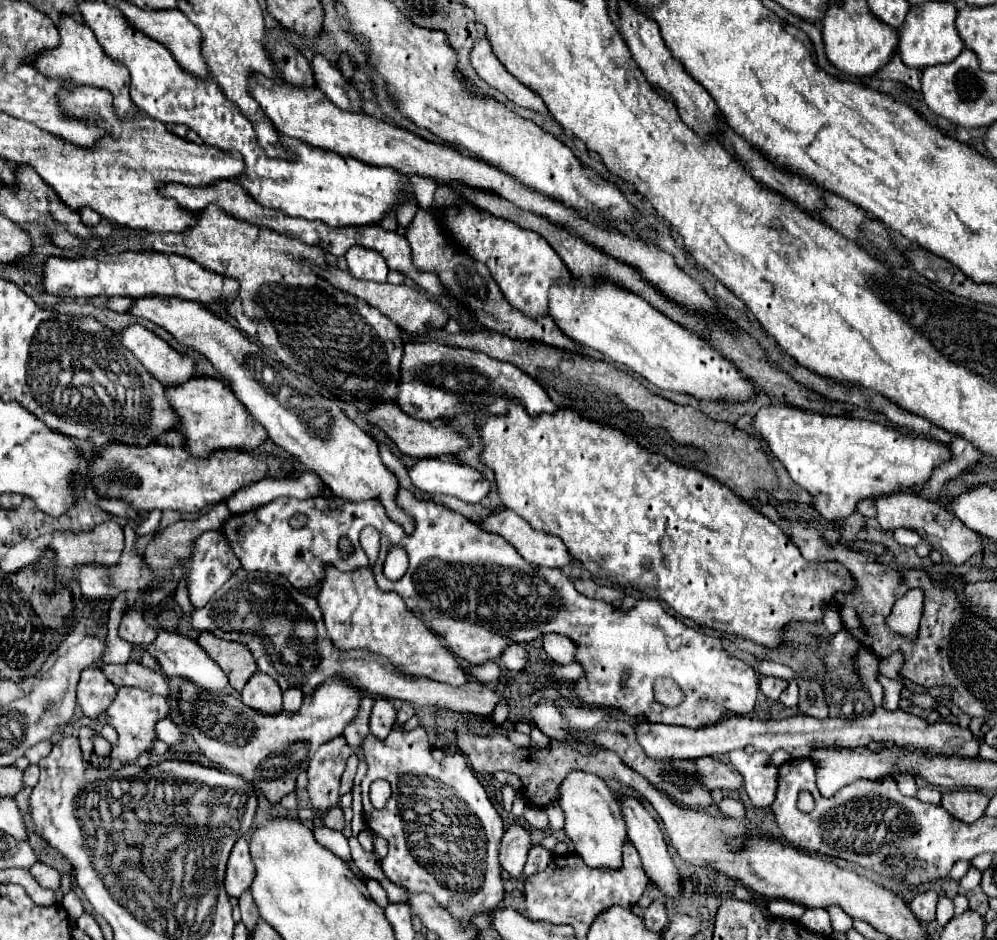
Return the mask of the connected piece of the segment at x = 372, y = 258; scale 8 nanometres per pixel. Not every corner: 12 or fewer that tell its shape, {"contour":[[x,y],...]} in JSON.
{"contour":[[363,246],[345,254],[349,272],[361,280],[385,282],[389,266]]}

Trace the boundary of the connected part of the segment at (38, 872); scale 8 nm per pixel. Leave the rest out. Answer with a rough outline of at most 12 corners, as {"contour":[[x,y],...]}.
{"contour":[[37,862],[31,867],[32,876],[43,886],[51,888],[61,902],[59,872]]}

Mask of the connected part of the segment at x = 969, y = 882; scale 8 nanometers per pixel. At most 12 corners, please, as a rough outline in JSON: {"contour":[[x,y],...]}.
{"contour":[[969,866],[959,880],[965,890],[973,890],[981,882],[981,872]]}

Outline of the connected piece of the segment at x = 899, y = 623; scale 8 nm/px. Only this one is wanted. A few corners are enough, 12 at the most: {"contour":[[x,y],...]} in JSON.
{"contour":[[923,590],[897,600],[887,628],[914,638],[923,612]]}

